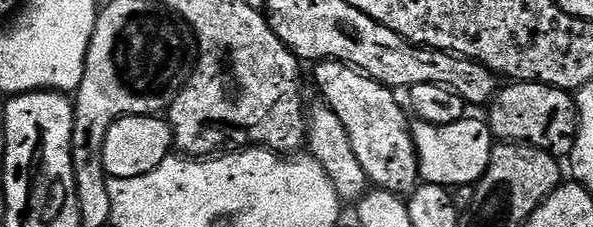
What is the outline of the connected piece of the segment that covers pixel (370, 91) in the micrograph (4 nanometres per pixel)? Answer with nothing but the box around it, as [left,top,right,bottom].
[313,60,419,194]

